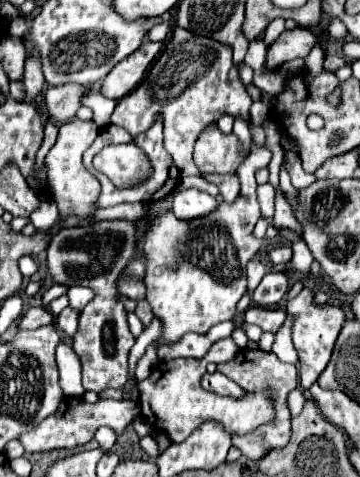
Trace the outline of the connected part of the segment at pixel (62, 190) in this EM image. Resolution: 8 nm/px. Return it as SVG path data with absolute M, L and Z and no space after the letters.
M72 119L72 121L60 125L58 139L56 139L54 147L46 155L48 181L50 181L52 197L54 197L56 205L58 205L58 209L60 209L60 215L86 217L88 213L92 213L96 209L94 203L96 203L96 197L100 195L100 183L82 163L82 155L92 145L96 135L98 135L98 127L96 127L94 121Z

